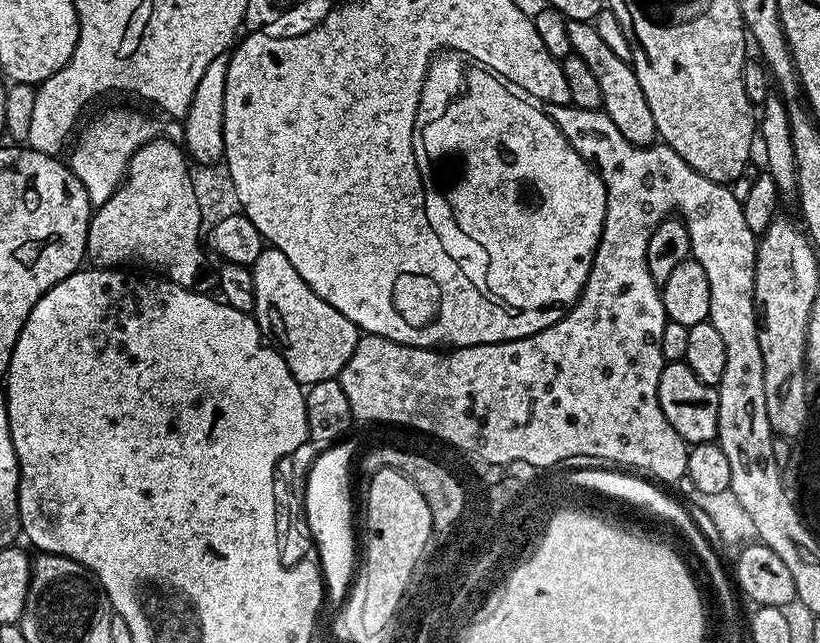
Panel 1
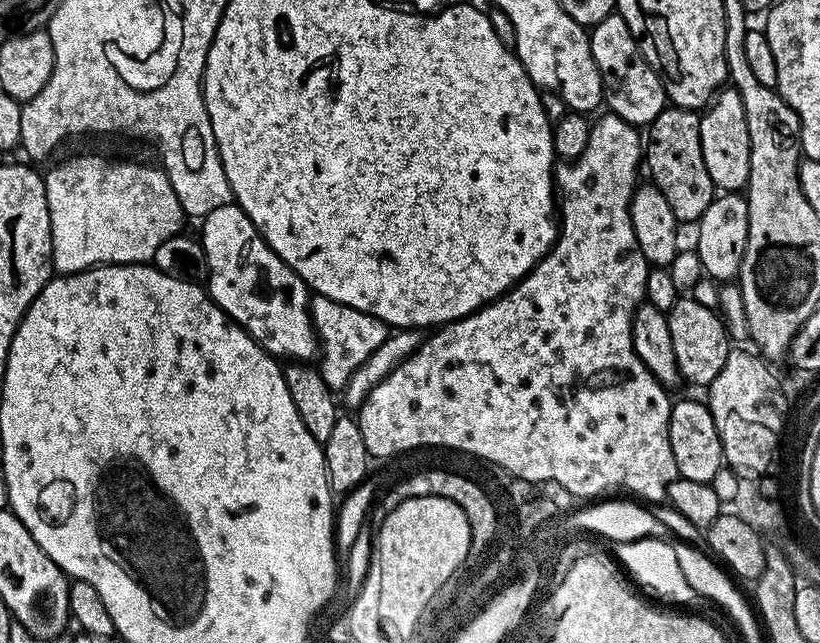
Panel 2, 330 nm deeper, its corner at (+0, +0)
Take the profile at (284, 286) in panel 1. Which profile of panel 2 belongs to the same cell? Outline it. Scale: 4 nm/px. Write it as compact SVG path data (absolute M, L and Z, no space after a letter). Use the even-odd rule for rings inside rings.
M319 294L309 299L308 313L312 315L312 325L316 331L321 359L318 370L322 374L322 382L334 390L343 390L350 382L354 370L358 370L358 366L362 366L362 362L366 362L366 358L370 358L370 354L374 354L374 350L378 350L378 346L382 346L390 334L388 325L378 318Z

